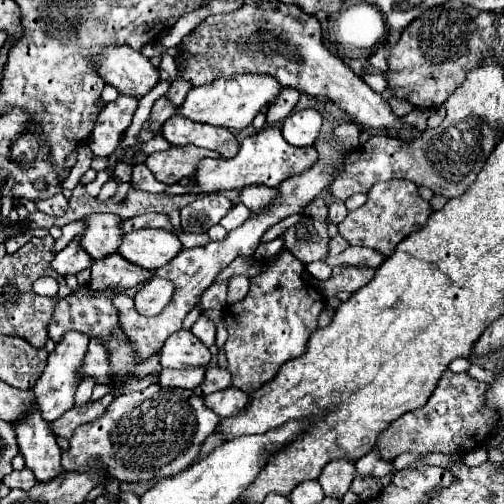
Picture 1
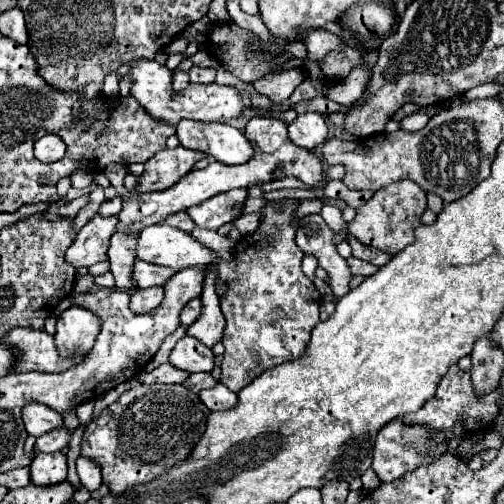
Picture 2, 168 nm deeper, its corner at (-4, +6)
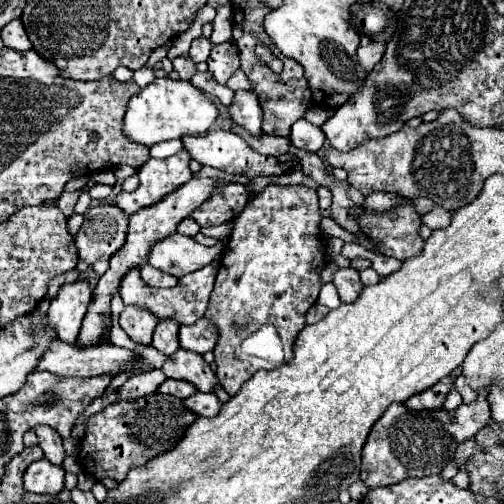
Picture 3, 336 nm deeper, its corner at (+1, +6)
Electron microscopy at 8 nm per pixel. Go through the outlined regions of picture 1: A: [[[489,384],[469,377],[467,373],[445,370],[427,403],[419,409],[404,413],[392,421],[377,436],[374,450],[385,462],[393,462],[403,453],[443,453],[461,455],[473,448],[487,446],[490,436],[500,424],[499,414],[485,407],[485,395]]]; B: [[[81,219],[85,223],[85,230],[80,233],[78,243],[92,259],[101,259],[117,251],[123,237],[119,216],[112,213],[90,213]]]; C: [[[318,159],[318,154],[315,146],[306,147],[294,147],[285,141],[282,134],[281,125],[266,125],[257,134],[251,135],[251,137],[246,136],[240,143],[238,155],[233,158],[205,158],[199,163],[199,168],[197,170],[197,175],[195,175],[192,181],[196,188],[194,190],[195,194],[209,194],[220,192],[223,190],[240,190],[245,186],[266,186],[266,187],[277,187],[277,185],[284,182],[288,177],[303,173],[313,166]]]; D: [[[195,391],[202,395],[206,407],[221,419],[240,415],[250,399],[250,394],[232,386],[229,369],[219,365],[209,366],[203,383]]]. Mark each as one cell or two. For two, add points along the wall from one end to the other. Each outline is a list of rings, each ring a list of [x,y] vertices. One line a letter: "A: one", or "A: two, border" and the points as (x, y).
A: one
B: one
C: one
D: two, border (231, 386), (215, 390), (204, 398)

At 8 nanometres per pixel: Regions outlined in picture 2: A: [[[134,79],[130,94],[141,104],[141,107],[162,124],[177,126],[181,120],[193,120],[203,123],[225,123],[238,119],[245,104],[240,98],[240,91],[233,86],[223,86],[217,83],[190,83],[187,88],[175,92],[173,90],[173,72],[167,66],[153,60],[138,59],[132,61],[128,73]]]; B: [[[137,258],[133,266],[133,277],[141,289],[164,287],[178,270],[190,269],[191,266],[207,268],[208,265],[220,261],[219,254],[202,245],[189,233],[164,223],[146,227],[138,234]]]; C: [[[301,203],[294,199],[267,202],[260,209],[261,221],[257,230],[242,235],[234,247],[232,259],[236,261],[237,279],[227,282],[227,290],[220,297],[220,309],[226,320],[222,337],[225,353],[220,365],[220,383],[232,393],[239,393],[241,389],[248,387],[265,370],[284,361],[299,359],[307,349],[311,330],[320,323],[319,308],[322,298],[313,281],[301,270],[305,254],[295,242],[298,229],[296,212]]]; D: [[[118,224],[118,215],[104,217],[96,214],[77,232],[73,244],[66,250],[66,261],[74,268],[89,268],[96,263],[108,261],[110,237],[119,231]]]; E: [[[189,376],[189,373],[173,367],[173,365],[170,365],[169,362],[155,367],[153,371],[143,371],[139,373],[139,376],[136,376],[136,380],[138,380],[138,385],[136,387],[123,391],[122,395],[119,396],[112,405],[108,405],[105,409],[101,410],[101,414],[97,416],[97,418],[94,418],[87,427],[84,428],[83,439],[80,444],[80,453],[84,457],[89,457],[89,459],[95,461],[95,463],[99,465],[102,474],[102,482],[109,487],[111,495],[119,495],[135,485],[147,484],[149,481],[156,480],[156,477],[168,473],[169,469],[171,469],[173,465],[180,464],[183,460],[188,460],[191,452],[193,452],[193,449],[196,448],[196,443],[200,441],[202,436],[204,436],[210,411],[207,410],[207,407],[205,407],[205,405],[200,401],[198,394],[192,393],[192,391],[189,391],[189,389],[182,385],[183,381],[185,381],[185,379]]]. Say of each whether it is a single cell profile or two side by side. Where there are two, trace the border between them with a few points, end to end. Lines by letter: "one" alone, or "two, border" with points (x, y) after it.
A: one
B: two, border (138, 260), (168, 266), (173, 272)
C: one
D: one
E: two, border (182, 383), (152, 382), (138, 384)

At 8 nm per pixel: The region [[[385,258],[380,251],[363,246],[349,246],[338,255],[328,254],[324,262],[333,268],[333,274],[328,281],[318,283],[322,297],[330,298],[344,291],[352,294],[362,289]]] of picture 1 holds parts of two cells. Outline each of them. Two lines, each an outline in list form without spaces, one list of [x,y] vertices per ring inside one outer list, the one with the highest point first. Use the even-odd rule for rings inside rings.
[[[349,246],[338,255],[328,254],[324,262],[329,267],[356,266],[370,269],[378,269],[385,261],[386,256],[380,251],[363,246]]]
[[[356,266],[334,267],[330,279],[318,283],[323,298],[336,296],[339,292],[355,293],[373,279],[376,269]]]

